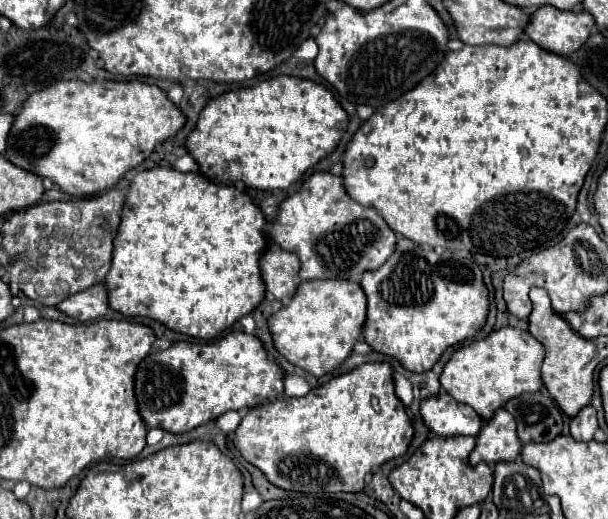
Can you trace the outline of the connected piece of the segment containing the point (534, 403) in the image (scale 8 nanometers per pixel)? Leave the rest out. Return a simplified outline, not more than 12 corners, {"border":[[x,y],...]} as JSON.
{"border":[[546,390],[504,404],[522,444],[548,442],[564,430]]}

